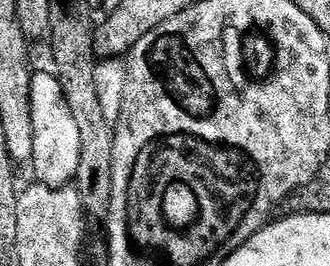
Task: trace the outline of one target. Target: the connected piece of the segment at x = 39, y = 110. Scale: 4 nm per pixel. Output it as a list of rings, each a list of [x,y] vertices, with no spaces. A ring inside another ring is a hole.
[[[37,72],[32,79],[33,155],[30,168],[36,172],[35,180],[51,189],[68,187],[76,180],[78,158],[82,156],[82,139],[70,111],[70,103],[59,85],[55,72]]]

